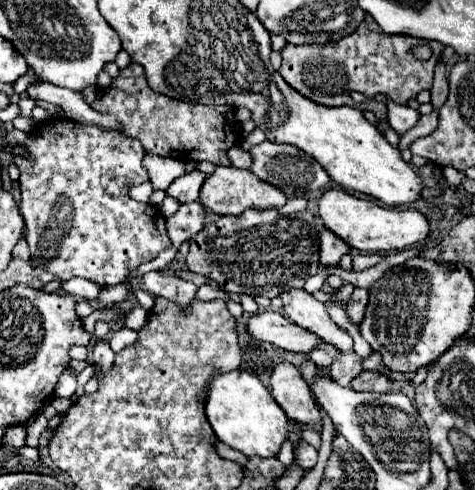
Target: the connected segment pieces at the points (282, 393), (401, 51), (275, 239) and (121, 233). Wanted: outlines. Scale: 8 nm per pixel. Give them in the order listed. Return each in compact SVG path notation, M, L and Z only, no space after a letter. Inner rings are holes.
M279 363L271 373L271 395L291 421L321 431L321 411L311 397L311 389L291 363Z
M365 15L359 29L337 43L325 45L291 45L287 43L281 49L281 77L303 97L325 105L325 107L357 107L373 111L379 121L387 121L387 107L383 101L375 101L375 95L387 95L387 99L407 105L409 99L417 97L419 91L431 89L433 85L433 69L443 53L445 45L435 41L411 39L405 35L387 35L379 29L371 15ZM415 45L429 45L433 49L433 57L427 61L419 61L413 57L411 49ZM357 91L369 97L367 103L355 103L351 93Z
M247 209L239 217L223 215L211 225L199 231L191 239L191 251L187 255L187 267L193 273L205 275L229 293L247 293L251 297L279 297L283 289L303 287L305 281L319 271L319 233L323 225L317 223L315 215L301 211L301 215L281 215L277 209Z
M57 117L45 121L33 133L13 129L5 135L5 139L9 145L25 143L29 149L27 159L15 155L15 165L21 171L21 215L25 219L25 239L31 249L33 265L63 281L83 277L101 287L111 287L123 283L141 263L155 259L163 249L171 247L161 211L153 205L137 203L127 195L129 187L149 181L149 175L141 165L145 149L137 139L123 137L119 131L101 131L99 127L79 125Z

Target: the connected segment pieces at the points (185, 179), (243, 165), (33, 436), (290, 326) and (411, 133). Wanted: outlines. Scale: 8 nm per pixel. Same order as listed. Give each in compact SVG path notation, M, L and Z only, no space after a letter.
M197 169L191 173L185 173L183 177L177 177L169 187L167 187L167 195L177 199L179 203L193 203L199 199L199 189L205 181L205 175L199 173Z
M233 147L227 155L229 155L233 167L237 167L237 169L249 169L251 163L253 163L251 153L249 153L249 151L243 151L241 147Z
M37 413L36 418L33 418L28 424L28 434L26 444L30 447L37 448L41 434L48 427L48 420L41 414Z
M261 311L253 315L245 327L255 339L273 343L285 351L307 353L315 349L317 343L321 343L319 337L311 337L311 333L307 333L305 329L299 329L295 323L289 323L277 311Z
M433 111L433 113L429 113L429 115L421 115L421 119L417 121L417 125L415 125L413 129L409 129L405 135L401 135L399 149L401 149L401 151L409 149L409 145L411 145L415 139L433 133L435 127L437 127L437 111Z

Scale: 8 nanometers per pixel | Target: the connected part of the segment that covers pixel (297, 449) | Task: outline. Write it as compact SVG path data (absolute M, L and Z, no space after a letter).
M299 441L293 445L293 455L295 455L295 463L301 467L301 469L311 469L315 467L315 461L317 461L317 451L305 443L305 441Z

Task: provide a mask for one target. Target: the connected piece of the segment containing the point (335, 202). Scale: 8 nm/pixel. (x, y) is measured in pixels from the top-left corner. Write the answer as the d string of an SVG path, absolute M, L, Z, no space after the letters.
M329 189L319 199L319 217L323 225L343 239L349 247L361 253L389 253L403 251L415 243L421 243L429 235L427 219L415 209L393 209L393 207L379 207L369 199L359 199L343 189Z

